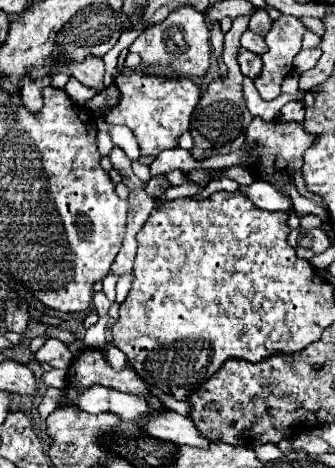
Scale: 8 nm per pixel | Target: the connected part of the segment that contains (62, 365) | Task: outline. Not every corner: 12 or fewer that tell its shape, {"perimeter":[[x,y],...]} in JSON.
{"perimeter":[[48,339],[34,355],[36,363],[68,369],[74,353]]}

